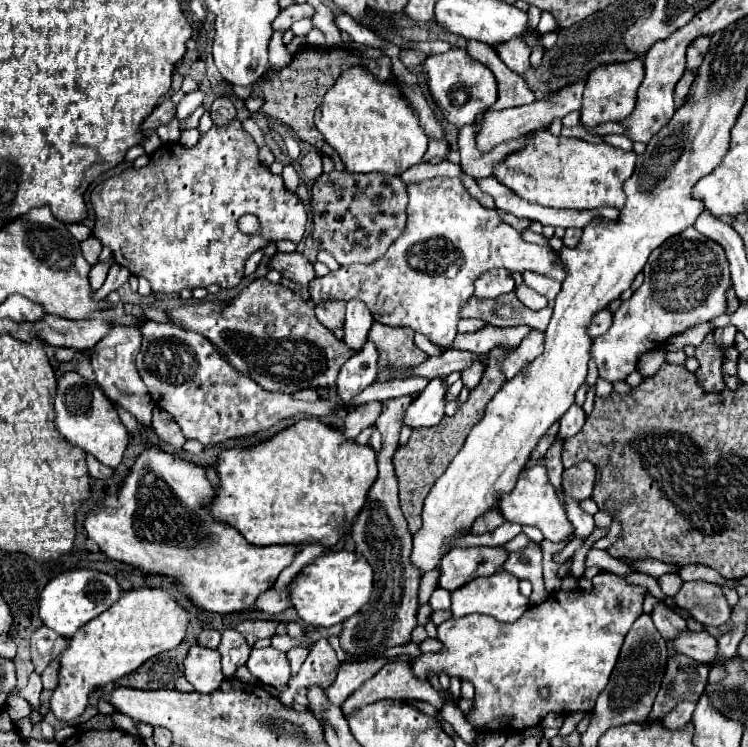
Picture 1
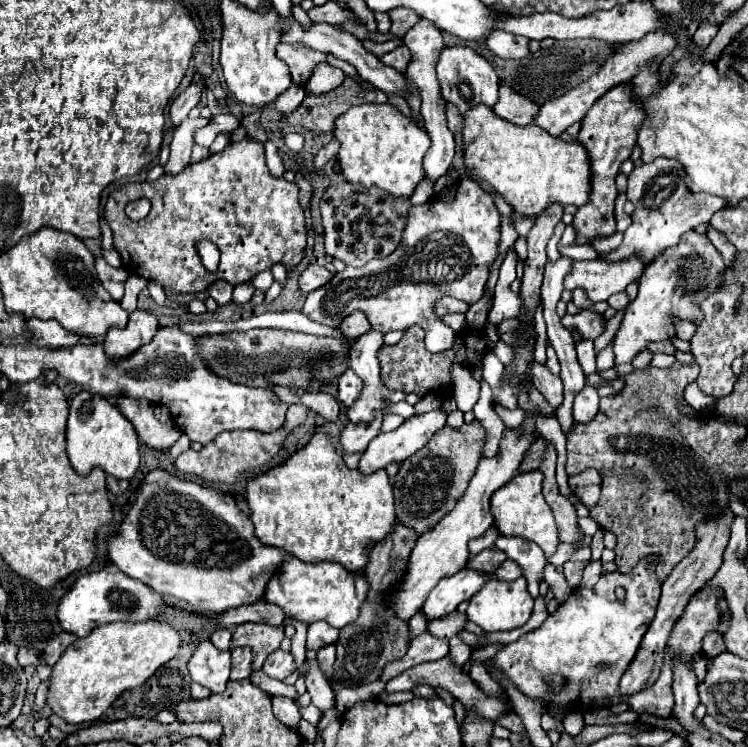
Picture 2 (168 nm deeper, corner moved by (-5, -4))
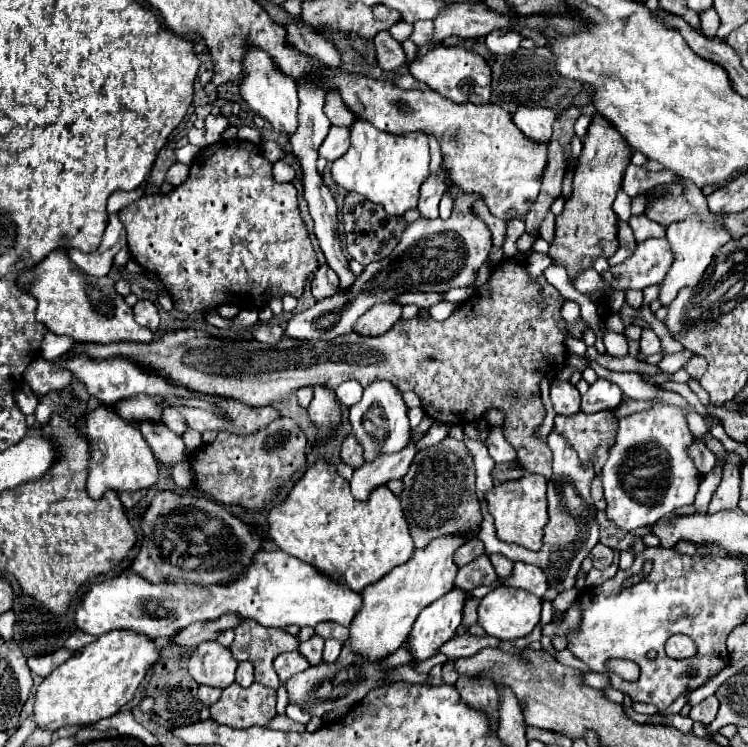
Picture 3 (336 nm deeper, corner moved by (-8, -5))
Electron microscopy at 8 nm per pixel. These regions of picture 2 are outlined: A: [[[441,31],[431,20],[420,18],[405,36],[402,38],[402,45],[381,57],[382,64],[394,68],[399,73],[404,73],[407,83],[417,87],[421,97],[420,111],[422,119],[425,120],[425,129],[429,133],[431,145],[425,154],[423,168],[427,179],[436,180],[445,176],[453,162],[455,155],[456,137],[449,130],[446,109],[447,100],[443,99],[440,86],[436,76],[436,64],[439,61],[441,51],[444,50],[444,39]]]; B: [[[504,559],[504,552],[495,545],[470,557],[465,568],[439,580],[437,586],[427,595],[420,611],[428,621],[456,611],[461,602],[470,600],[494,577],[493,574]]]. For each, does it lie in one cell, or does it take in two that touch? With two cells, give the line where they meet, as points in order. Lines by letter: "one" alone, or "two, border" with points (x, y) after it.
A: two, border (402, 45), (409, 52), (409, 60), (404, 72)
B: two, border (466, 567), (472, 567), (475, 570), (492, 574)

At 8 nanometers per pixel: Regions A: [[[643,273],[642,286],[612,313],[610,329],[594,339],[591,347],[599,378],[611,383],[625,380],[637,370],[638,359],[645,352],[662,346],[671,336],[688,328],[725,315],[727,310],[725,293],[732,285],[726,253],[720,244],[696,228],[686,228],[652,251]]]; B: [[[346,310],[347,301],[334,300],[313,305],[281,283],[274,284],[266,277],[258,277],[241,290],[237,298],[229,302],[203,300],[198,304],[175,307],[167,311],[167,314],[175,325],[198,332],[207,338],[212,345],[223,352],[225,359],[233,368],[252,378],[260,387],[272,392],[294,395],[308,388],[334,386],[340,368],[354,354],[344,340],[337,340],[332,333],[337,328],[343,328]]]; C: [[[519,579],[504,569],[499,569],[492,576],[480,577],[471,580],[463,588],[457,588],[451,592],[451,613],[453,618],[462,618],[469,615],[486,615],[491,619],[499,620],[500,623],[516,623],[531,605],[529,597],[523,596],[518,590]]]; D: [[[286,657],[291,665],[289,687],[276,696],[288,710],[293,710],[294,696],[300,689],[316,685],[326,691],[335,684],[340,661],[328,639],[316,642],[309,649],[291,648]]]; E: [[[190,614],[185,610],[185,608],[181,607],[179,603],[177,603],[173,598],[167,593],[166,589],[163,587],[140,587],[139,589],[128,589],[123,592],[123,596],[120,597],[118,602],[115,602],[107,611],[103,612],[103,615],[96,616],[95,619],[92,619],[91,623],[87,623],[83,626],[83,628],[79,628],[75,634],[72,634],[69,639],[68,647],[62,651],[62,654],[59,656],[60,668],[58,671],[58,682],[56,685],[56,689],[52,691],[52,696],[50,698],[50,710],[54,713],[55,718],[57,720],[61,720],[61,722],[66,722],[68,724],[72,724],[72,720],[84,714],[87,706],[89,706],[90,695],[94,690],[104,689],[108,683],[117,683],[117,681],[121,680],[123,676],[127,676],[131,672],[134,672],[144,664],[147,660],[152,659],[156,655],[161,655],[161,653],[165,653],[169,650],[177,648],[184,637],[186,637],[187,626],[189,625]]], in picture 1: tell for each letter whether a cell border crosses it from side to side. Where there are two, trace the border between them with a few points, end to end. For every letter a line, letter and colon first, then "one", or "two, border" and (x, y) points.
A: one
B: two, border (315, 305), (315, 317), (325, 327), (332, 330)
C: one
D: two, border (309, 649), (300, 669), (291, 677)
E: one

